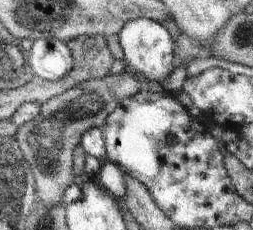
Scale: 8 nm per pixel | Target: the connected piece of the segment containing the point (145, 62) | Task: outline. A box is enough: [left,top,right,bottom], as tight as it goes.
[118,17,176,83]

